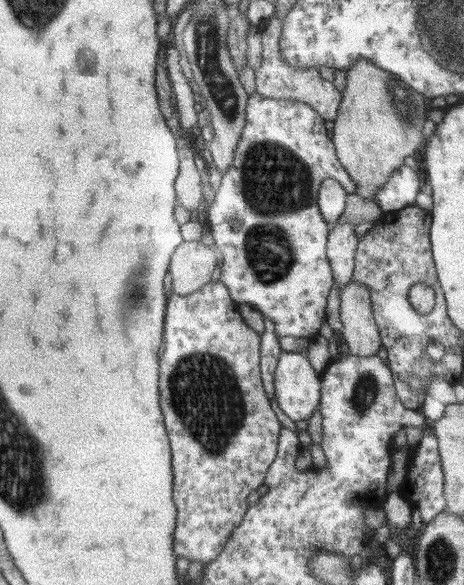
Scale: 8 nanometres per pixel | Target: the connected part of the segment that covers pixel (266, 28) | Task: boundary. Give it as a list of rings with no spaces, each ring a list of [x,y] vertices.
[[[270,16],[260,26],[261,36],[261,63],[254,72],[255,90],[263,98],[273,100],[295,100],[309,105],[325,121],[333,121],[336,117],[340,103],[340,92],[333,88],[333,85],[325,80],[315,68],[293,69],[284,61],[283,54],[280,53],[279,40],[280,30],[283,22],[281,18]]]

